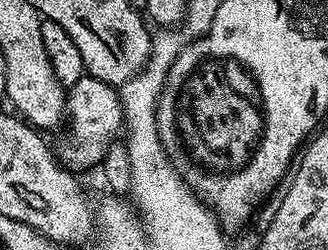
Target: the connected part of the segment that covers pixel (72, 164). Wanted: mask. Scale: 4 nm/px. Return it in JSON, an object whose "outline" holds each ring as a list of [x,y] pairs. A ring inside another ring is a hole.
{"outline":[[[85,74],[66,89],[66,128],[68,136],[58,144],[58,159],[69,172],[81,174],[87,168],[101,163],[106,150],[121,135],[124,128],[124,111],[120,105],[119,91],[113,85]]]}

